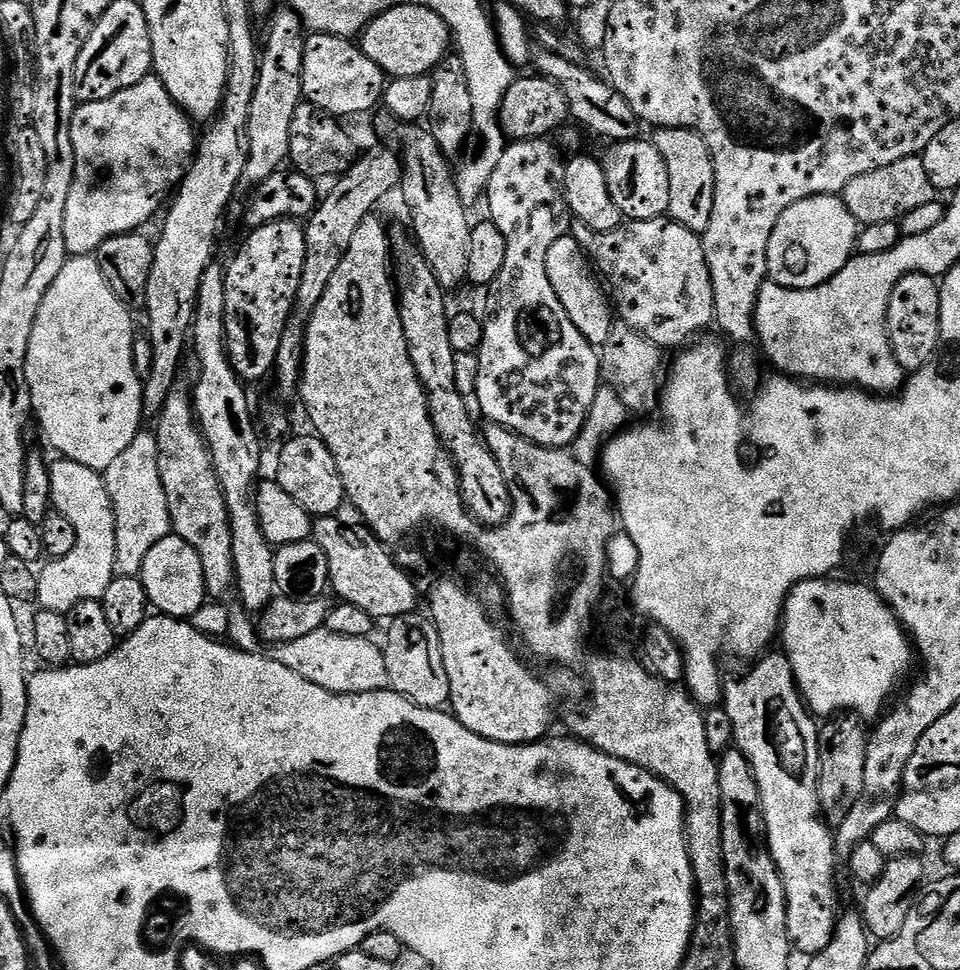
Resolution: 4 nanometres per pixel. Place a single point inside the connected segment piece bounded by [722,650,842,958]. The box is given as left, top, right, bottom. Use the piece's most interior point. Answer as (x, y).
(772, 727)

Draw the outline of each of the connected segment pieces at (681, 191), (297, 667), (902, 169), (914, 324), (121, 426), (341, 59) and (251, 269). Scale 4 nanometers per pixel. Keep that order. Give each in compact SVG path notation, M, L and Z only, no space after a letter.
M660 126L655 129L654 143L666 162L670 174L670 206L668 216L691 232L702 234L710 226L710 213L714 211L716 171L706 142L695 128Z
M321 630L314 634L306 634L306 638L298 638L295 642L286 642L275 649L274 659L282 662L286 670L294 670L294 674L302 674L314 686L322 686L331 692L378 692L388 684L386 662L382 658L379 647L368 638L346 638L346 634L334 634Z
M920 156L890 162L890 166L882 166L882 170L870 170L870 174L862 174L862 178L850 181L846 189L850 214L854 214L857 224L861 226L899 221L910 214L910 210L926 206L937 196L938 190L934 182L930 182L930 174L926 174L926 166Z
M921 272L904 276L894 294L890 294L888 307L888 337L894 350L894 358L904 367L905 373L925 368L937 355L942 335L942 288L937 277Z
M95 255L74 256L62 266L58 278L46 290L46 298L38 310L30 346L26 354L26 382L32 395L32 411L40 419L44 436L60 451L65 460L82 462L95 472L103 473L134 442L142 431L144 385L136 373L133 341L138 333L132 329L129 305L119 300L108 285Z
M321 32L309 35L304 41L302 58L303 99L337 118L360 116L379 105L384 98L386 73L360 49L359 43L343 36Z
M295 219L276 220L247 233L244 245L236 252L232 261L227 261L226 282L226 346L232 368L241 380L260 380L271 373L278 358L278 342L282 342L282 330L292 318L296 307L298 282L302 282L302 266L306 266L306 238L304 228Z

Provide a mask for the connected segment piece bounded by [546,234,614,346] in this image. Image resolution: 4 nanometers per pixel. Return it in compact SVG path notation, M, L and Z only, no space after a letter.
M569 234L558 238L558 242L554 242L554 246L550 246L550 254L546 254L546 274L550 278L550 286L554 286L554 294L558 294L558 302L562 302L562 306L566 310L570 322L574 322L574 326L578 326L578 330L592 345L602 346L608 341L614 323L614 308L588 259L587 252L576 241L575 235Z

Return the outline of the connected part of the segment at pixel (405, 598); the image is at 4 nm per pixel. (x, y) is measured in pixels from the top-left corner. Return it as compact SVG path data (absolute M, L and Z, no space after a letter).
M335 515L321 516L312 521L311 540L322 546L322 554L326 554L326 562L330 562L328 582L331 591L336 591L343 603L366 610L366 614L370 614L376 622L413 615L420 600L416 584L408 577L411 575L400 567L397 557L388 553L391 552L389 545L383 544L367 527L351 528L340 519L339 515Z

